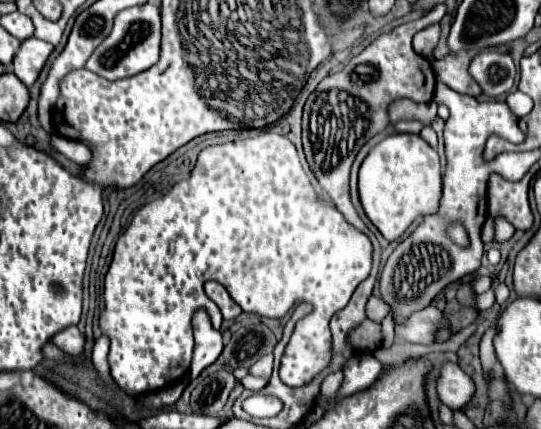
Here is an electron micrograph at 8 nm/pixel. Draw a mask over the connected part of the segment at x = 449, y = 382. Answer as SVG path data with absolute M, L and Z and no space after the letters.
M445 363L439 385L437 385L437 393L441 401L453 411L463 409L475 393L475 383L467 373L461 371L457 363Z

